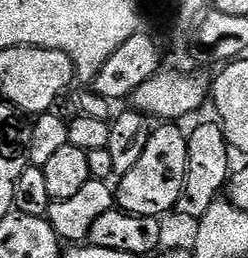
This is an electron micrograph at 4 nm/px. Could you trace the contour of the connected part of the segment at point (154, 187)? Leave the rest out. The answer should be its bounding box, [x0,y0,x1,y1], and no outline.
[117,121,189,219]

